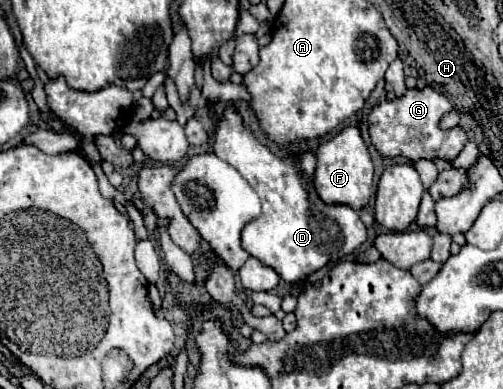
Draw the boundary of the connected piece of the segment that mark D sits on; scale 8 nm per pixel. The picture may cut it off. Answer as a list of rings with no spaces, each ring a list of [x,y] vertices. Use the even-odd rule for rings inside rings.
[[[228,107],[224,117],[218,121],[214,151],[250,183],[262,201],[262,215],[248,223],[242,231],[242,247],[264,265],[270,265],[270,269],[274,269],[286,283],[302,281],[342,253],[340,247],[344,247],[346,231],[350,237],[348,253],[356,251],[366,241],[366,227],[356,211],[348,205],[326,205],[316,195],[314,155],[304,153],[298,159],[278,159],[242,125],[242,117],[234,111],[234,107]],[[330,231],[342,231],[342,235]]]

